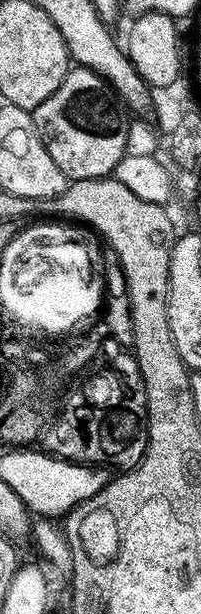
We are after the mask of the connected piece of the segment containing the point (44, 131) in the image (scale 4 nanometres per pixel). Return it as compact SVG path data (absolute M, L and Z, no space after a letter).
M72 67L67 73L67 77L31 112L33 122L37 126L37 134L41 142L45 142L45 150L49 150L49 155L57 166L66 174L68 181L76 180L102 180L110 177L114 173L117 162L127 155L127 125L128 117L123 117L125 108L114 95L112 95L111 85L98 76L93 70Z

